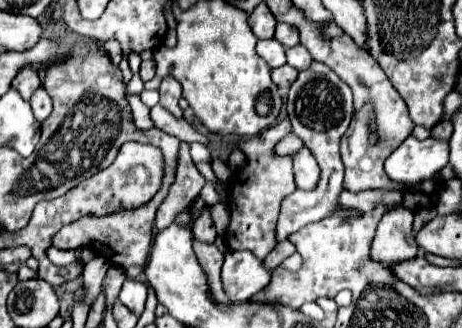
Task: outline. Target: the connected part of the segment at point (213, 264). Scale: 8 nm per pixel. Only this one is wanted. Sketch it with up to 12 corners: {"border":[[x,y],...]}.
{"border":[[200,243],[192,247],[208,275],[216,301],[230,303],[222,289],[220,267],[224,259],[216,245]]}

